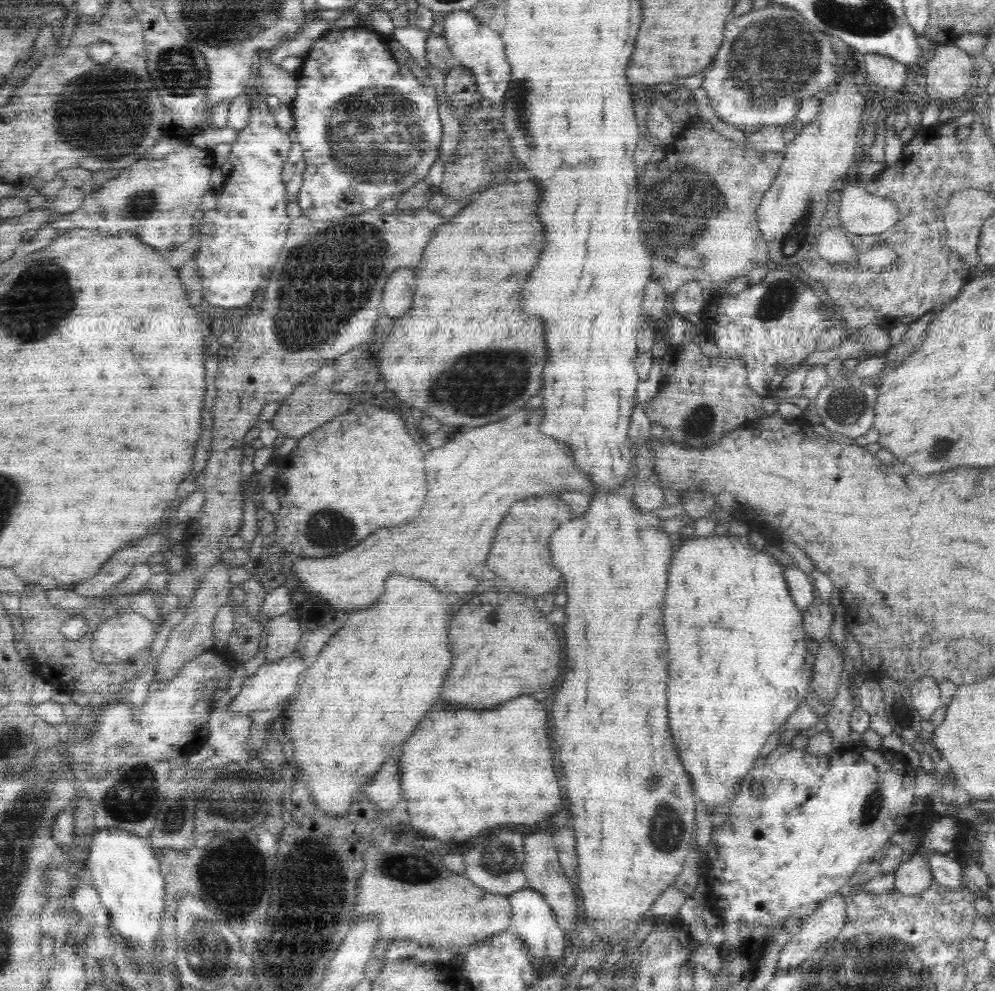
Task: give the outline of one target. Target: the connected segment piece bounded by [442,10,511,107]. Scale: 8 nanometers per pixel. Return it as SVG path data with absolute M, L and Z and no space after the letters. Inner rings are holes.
M456 11L446 13L443 18L444 28L442 35L448 41L450 51L458 66L469 70L470 75L476 79L478 93L488 104L501 107L504 96L510 88L511 67L504 52L504 45L498 32L488 27L487 21L482 21L470 11Z

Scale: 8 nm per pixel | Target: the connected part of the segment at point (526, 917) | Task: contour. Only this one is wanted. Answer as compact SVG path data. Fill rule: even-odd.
M528 887L508 895L507 898L517 926L516 932L524 941L530 957L534 961L554 964L562 960L566 956L569 934L562 931L556 914L554 914L553 908L548 905L546 898Z

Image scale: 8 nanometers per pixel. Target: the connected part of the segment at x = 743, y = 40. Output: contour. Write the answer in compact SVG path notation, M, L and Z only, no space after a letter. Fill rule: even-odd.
M770 3L765 8L729 19L720 50L711 67L702 74L701 87L710 98L715 115L737 128L792 125L796 121L799 105L808 96L819 96L837 84L843 67L837 57L830 38L815 24L790 7Z

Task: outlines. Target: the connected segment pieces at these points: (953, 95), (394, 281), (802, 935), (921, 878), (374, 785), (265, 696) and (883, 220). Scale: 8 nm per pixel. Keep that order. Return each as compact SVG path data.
M954 44L937 45L934 48L934 56L928 60L926 69L928 75L922 80L926 86L925 90L930 100L936 100L939 103L948 102L951 104L969 94L976 85L975 64L971 55Z
M409 268L394 270L392 278L386 282L382 296L382 310L386 316L396 318L412 308L414 298L414 272Z
M840 892L822 902L812 917L802 920L801 931L792 935L790 944L780 952L778 969L788 972L800 967L826 940L837 938L847 922L848 901L849 896Z
M917 852L903 861L903 863L893 871L895 876L895 891L904 895L916 895L930 888L930 884L935 881L927 855Z
M396 762L384 764L380 772L376 772L374 780L362 788L362 799L367 799L373 806L382 811L392 811L402 800L400 786L400 770Z
M291 653L282 658L266 661L259 668L256 674L246 677L243 680L242 690L228 703L227 708L232 714L243 714L249 716L251 712L264 712L274 707L279 703L289 703L292 695L297 690L299 676L309 667L303 658Z
M864 184L841 189L839 219L841 229L860 234L880 234L898 223L901 210L886 197L866 192Z

